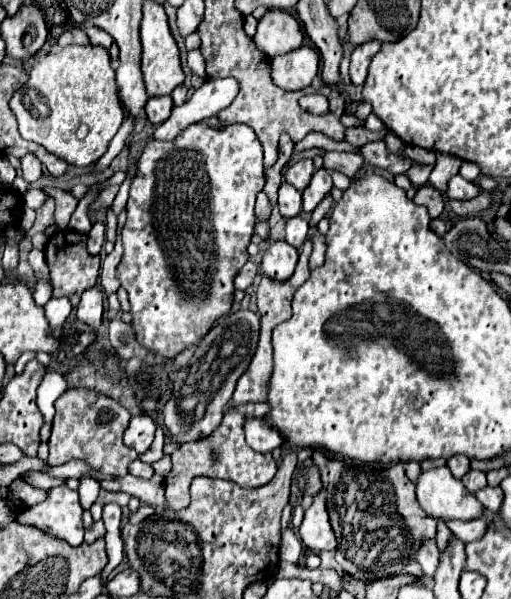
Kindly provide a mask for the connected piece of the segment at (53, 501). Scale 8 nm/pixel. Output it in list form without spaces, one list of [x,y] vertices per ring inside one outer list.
[[[64,486],[48,490],[44,502],[20,510],[16,522],[36,526],[38,530],[64,540],[70,546],[80,546],[84,542],[82,512],[78,492]]]

